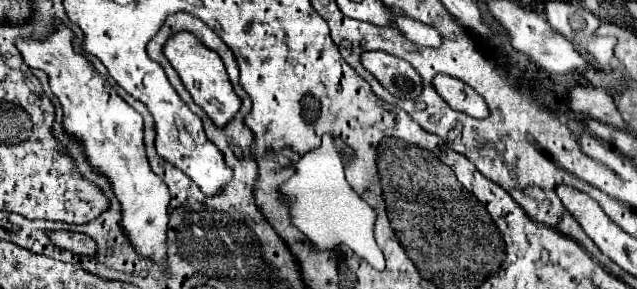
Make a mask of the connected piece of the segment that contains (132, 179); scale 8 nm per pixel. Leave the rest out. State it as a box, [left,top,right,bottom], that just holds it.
[16,20,170,262]

